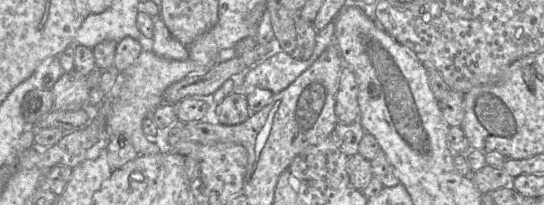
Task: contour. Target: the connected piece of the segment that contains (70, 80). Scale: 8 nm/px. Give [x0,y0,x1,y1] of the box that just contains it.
[51,70,90,111]

